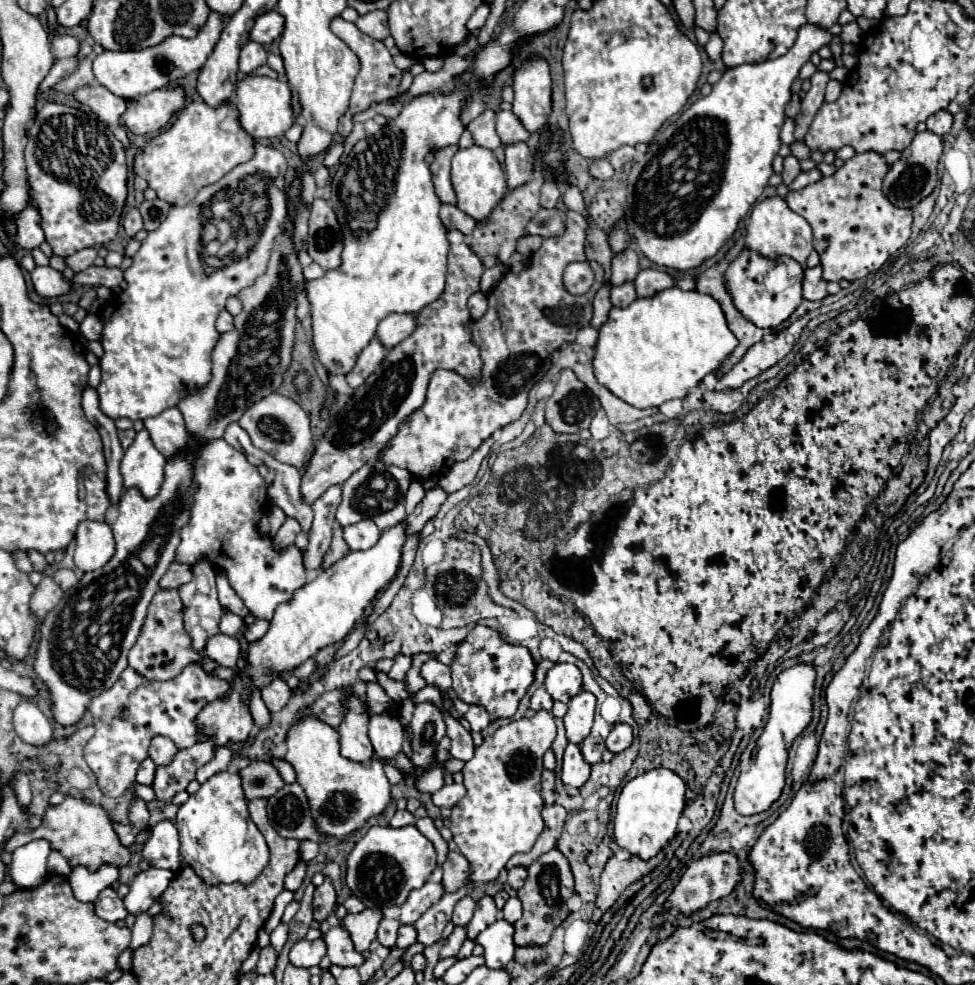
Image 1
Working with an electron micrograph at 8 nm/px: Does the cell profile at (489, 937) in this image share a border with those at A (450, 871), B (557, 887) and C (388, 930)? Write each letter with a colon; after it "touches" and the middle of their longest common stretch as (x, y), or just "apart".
A: apart
B: touches (513, 936)
C: apart

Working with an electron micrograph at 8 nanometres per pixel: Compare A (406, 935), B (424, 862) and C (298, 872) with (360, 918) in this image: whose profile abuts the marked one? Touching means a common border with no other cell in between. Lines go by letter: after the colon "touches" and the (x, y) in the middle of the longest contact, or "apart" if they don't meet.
A: apart
B: touches (373, 907)
C: apart

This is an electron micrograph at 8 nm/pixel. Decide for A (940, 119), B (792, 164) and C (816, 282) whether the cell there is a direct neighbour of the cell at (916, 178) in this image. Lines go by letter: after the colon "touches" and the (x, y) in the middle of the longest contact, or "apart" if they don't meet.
A: touches (934, 132)
B: apart
C: apart

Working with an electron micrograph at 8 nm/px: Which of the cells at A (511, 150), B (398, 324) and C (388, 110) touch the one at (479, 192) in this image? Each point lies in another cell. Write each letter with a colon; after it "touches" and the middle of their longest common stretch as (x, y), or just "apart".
A: touches (506, 177)
B: apart
C: apart

